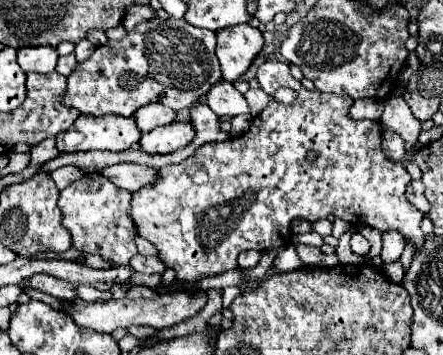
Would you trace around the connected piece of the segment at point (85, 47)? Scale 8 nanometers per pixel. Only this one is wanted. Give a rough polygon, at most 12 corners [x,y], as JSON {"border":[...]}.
{"border":[[83,38],[75,44],[75,56],[79,62],[89,58],[95,46]]}

